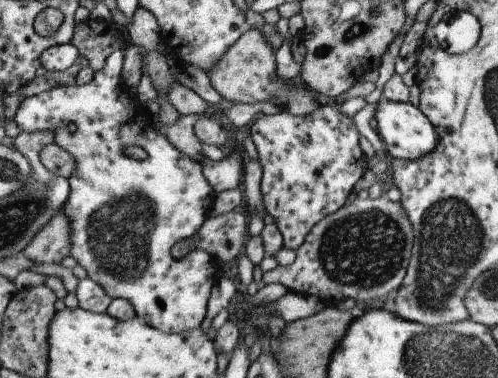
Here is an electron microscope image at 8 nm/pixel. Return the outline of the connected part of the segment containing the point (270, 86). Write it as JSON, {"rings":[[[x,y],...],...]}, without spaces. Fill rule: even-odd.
{"rings":[[[243,30],[243,33],[231,44],[230,47],[219,56],[215,68],[212,67],[207,72],[210,86],[218,92],[224,102],[254,103],[260,101],[276,100],[280,104],[286,105],[286,112],[291,115],[309,115],[314,109],[322,106],[322,102],[330,100],[312,94],[304,86],[292,88],[286,81],[276,80],[274,76],[274,50],[262,38],[259,30]],[[288,90],[292,90],[288,94]]]}

